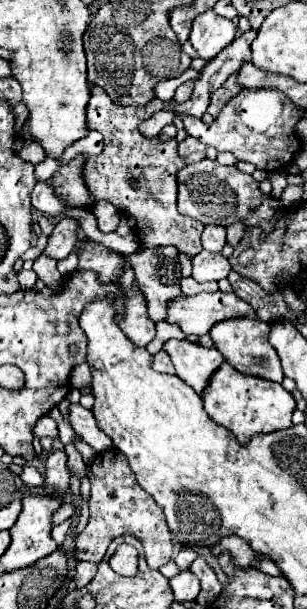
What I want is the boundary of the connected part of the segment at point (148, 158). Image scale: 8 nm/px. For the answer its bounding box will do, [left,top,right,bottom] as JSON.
[83,88,203,258]

